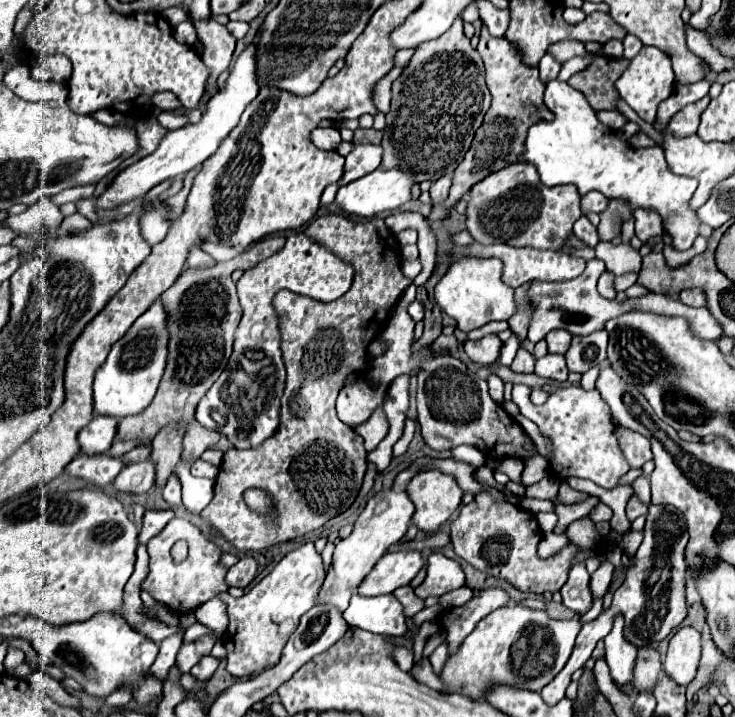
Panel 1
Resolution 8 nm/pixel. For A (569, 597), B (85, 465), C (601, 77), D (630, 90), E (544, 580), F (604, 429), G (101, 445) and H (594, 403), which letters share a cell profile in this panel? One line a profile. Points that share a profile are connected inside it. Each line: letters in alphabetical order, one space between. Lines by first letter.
A
B
C
D
E
F H
G

